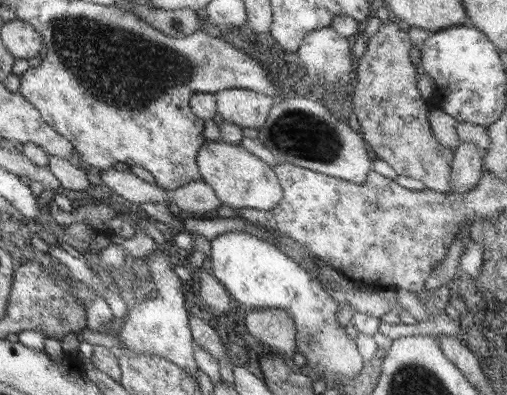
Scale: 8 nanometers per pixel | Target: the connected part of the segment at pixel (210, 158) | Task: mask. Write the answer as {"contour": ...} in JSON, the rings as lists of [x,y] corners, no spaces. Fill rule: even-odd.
{"contour":[[[221,140],[206,143],[196,155],[196,164],[202,180],[216,192],[222,206],[270,211],[283,197],[282,186],[276,172],[268,163],[250,153],[242,145]]]}

